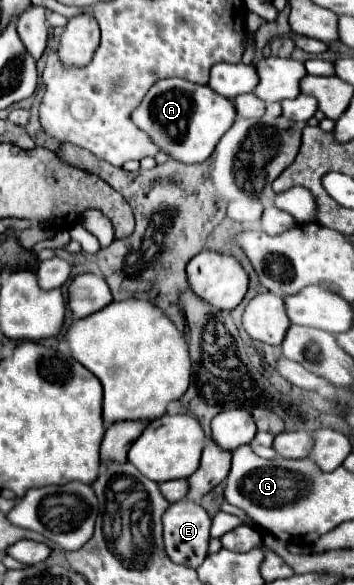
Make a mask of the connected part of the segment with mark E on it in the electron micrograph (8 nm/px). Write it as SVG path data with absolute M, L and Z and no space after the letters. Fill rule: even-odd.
M195 501L171 503L163 515L163 541L165 541L165 551L167 551L169 559L173 563L197 569L203 563L203 559L207 557L207 545L211 539L209 529L211 529L211 517L199 503L195 503Z

